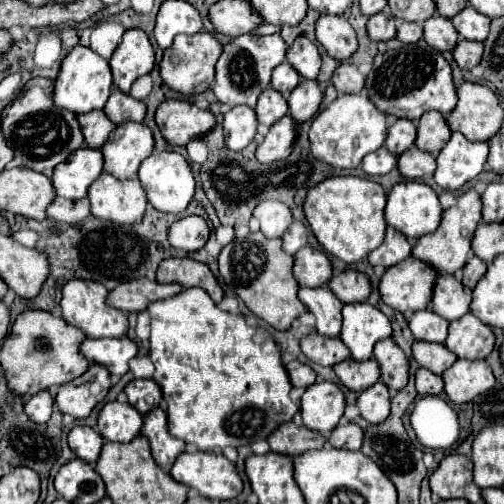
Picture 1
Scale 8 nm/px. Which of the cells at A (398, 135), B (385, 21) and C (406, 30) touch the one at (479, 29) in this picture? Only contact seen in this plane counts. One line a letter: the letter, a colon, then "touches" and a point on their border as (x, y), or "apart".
A: apart
B: apart
C: apart

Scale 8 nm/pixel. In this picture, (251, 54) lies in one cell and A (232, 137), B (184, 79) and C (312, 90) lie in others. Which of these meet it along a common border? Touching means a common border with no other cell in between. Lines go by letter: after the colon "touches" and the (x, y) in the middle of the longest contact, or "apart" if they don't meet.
A: touches (242, 104)
B: touches (215, 65)
C: apart

